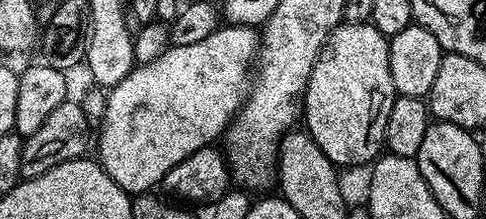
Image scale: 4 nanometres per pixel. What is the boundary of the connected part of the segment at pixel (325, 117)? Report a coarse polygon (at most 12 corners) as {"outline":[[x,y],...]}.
{"outline":[[341,23],[320,48],[302,121],[337,167],[385,148],[398,95],[388,42]]}

